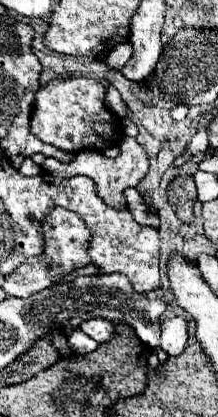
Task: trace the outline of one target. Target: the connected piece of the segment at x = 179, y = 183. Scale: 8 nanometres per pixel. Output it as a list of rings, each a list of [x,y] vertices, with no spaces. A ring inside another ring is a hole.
[[[191,175],[175,177],[167,187],[167,199],[169,199],[169,205],[173,207],[175,215],[183,223],[193,221],[193,203],[197,199],[197,187],[195,187],[195,181]]]

